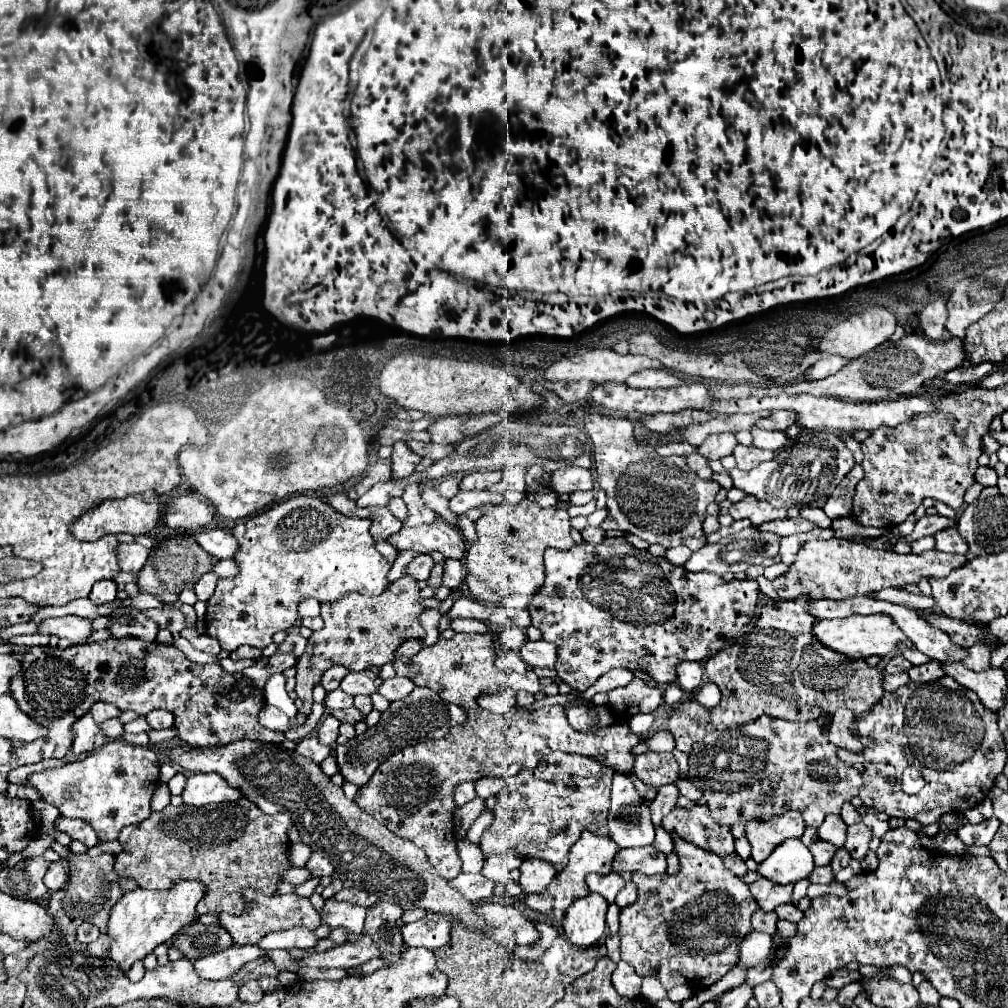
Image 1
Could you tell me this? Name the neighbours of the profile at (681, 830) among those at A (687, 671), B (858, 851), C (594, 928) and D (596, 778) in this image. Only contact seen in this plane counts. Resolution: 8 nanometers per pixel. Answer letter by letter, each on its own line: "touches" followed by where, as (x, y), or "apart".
A: apart
B: apart
C: apart
D: apart

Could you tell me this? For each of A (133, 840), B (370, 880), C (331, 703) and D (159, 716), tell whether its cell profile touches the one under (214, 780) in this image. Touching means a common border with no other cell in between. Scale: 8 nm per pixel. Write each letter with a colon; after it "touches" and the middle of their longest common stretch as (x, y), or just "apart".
A: touches (213, 803)
B: touches (221, 777)
C: apart
D: apart

